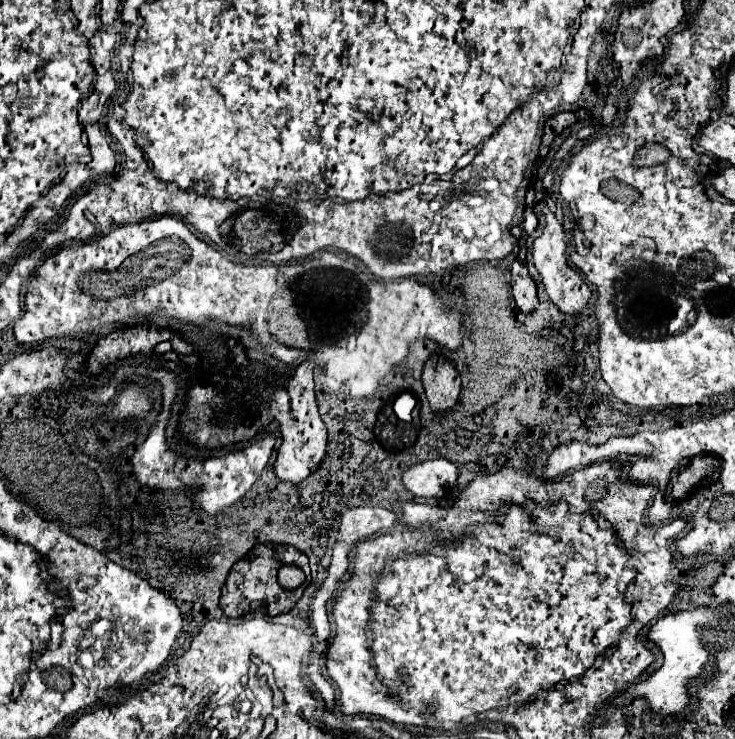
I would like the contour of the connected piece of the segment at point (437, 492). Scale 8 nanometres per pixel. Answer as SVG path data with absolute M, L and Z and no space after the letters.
M434 459L408 467L402 473L402 483L416 497L440 499L442 489L454 485L456 477L458 473L454 463L450 463L448 459Z

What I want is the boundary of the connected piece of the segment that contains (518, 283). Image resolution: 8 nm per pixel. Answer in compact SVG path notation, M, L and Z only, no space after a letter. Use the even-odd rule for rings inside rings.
M512 267L510 273L512 273L512 295L518 309L524 313L532 311L538 305L538 297L536 297L536 283L528 275L528 269Z

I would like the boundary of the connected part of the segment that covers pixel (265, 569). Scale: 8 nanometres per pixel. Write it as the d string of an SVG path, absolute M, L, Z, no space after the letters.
M268 543L268 545L254 545L254 549L240 559L228 573L226 583L222 587L222 595L220 595L220 607L224 611L224 615L228 617L242 617L248 613L254 615L280 615L290 611L296 601L300 599L302 591L290 591L280 587L276 573L282 565L288 563L296 563L296 561L308 561L308 557L304 553L300 553L296 547L288 547L288 545L278 545L278 543Z

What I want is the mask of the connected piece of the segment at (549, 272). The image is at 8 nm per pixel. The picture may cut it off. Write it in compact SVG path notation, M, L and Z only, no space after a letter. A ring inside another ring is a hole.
M544 209L544 217L546 217L546 225L540 237L534 239L532 245L532 255L534 255L534 265L542 277L544 289L548 293L548 297L554 301L554 305L568 315L576 315L580 313L588 299L592 297L592 291L588 289L588 285L582 281L582 277L568 265L566 259L566 233L562 229L562 211L560 211L560 219L556 217L556 213L550 213L548 209Z

